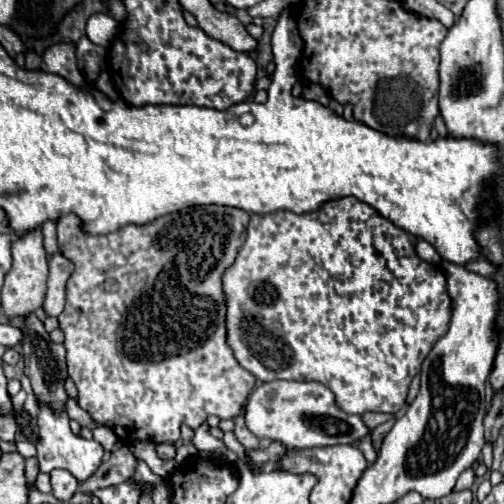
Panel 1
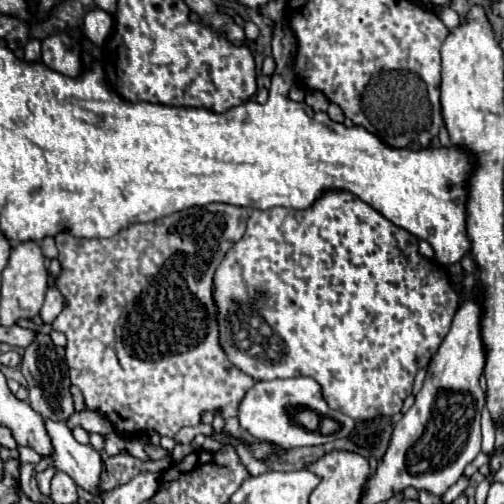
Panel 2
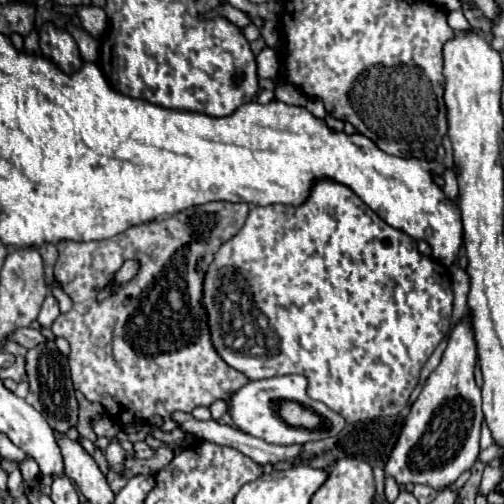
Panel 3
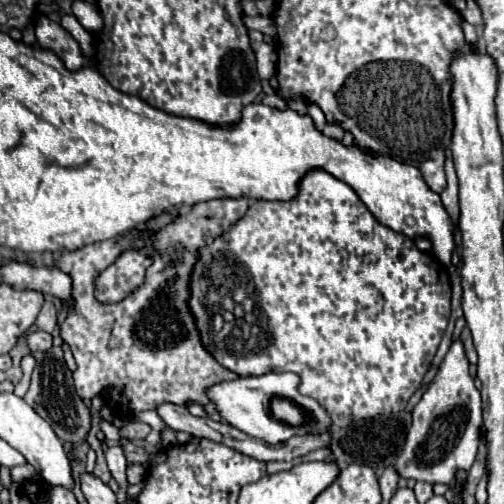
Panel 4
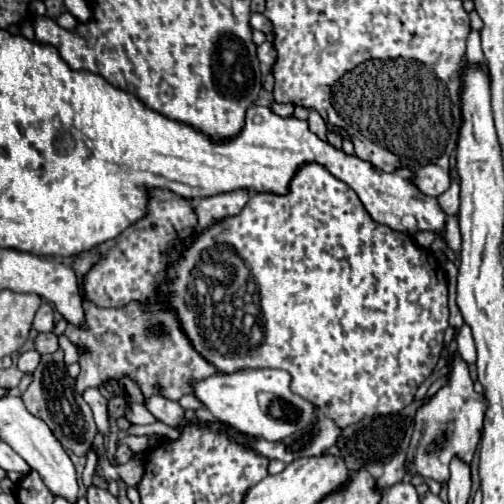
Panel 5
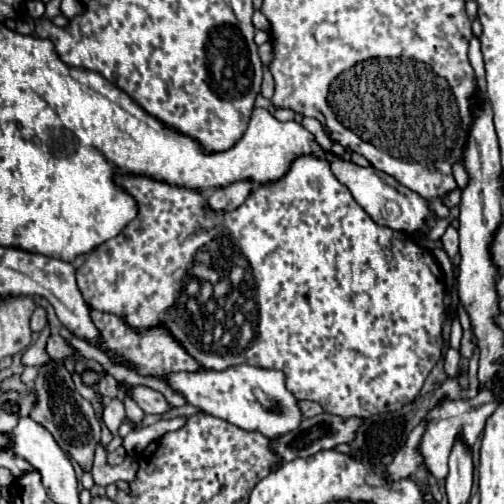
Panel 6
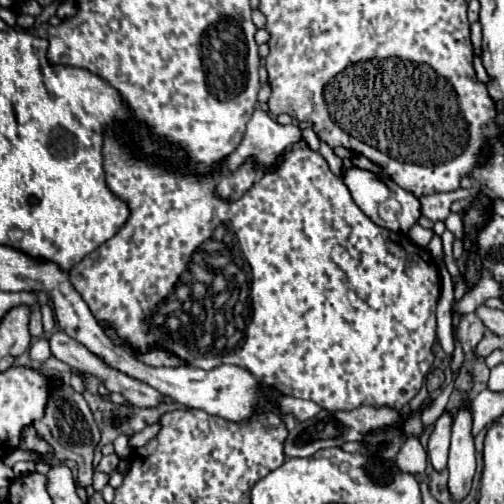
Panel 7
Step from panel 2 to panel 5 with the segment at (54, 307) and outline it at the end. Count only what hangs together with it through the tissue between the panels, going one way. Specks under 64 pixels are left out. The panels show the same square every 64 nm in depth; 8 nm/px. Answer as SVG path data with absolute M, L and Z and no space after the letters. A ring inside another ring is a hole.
M44 302L38 312L36 312L36 318L34 318L34 328L38 332L52 332L54 330L54 308Z

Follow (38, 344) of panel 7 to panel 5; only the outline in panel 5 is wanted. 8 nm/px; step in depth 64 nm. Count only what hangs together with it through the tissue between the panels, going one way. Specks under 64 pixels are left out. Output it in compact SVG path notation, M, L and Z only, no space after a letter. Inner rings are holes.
M28 350L28 352L24 352L24 354L20 356L18 368L20 368L24 374L32 374L34 368L38 366L38 362L40 362L40 354L38 354L36 350Z

